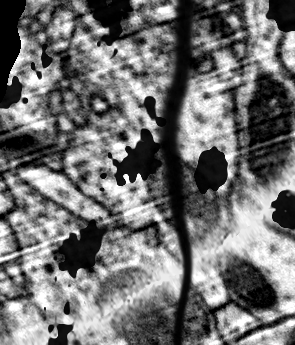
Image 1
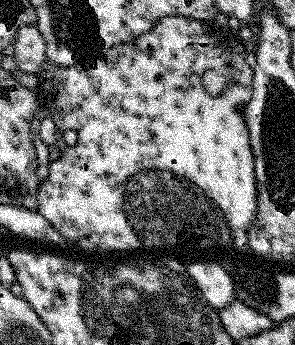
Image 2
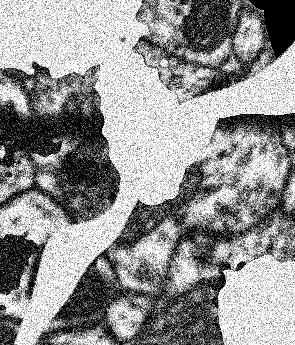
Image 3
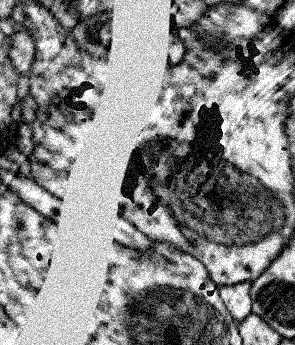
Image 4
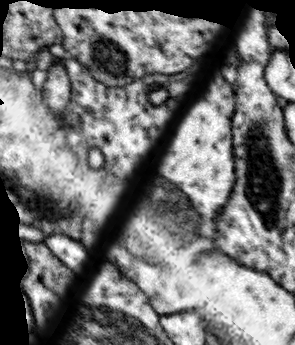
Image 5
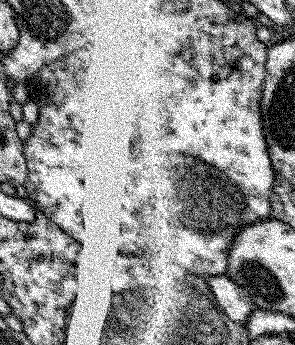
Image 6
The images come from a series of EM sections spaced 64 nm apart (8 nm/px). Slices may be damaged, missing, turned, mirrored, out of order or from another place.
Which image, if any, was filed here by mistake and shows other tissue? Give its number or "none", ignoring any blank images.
none

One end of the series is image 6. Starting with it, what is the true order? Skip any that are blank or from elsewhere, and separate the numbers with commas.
6, 3, 2, 1, 5, 4

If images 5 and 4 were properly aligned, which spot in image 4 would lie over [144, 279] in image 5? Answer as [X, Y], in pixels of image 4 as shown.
[206, 254]

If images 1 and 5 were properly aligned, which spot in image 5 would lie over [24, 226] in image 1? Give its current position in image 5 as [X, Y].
[43, 297]

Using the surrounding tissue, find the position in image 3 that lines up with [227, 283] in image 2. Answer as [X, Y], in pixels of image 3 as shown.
[114, 312]

